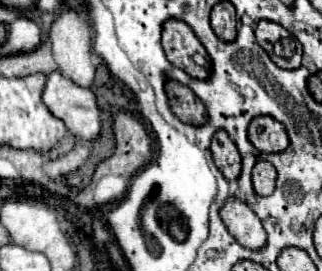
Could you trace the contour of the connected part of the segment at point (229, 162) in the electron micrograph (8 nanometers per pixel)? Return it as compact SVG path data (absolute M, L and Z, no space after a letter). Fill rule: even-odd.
M225 131L215 133L211 141L211 153L215 165L219 167L225 179L233 181L237 179L237 175L241 175L241 155Z

